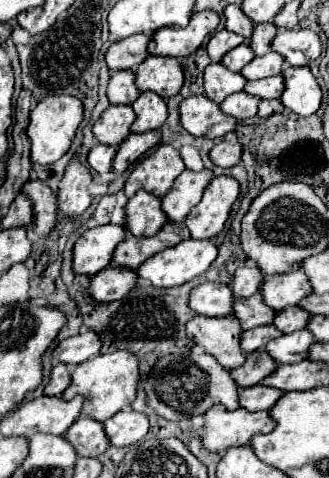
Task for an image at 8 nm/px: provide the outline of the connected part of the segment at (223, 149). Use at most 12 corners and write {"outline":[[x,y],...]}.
{"outline":[[237,141],[211,147],[213,165],[229,169],[241,161]]}

